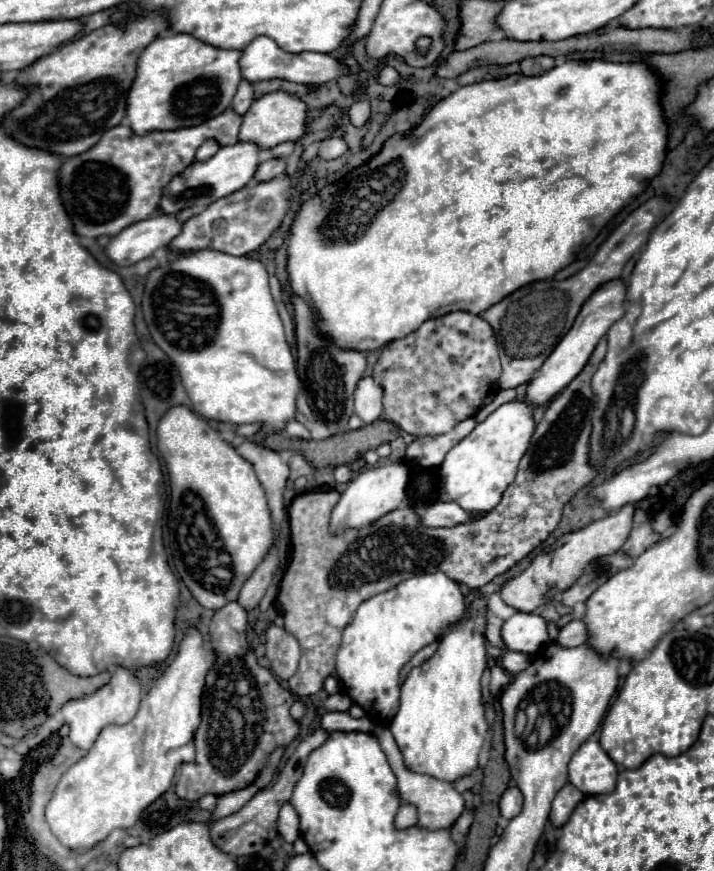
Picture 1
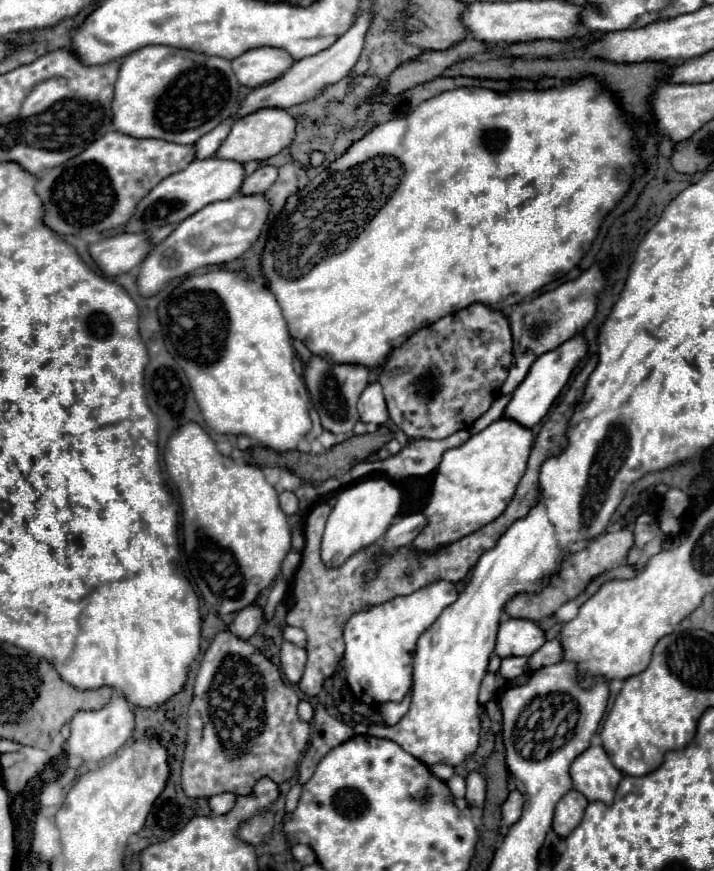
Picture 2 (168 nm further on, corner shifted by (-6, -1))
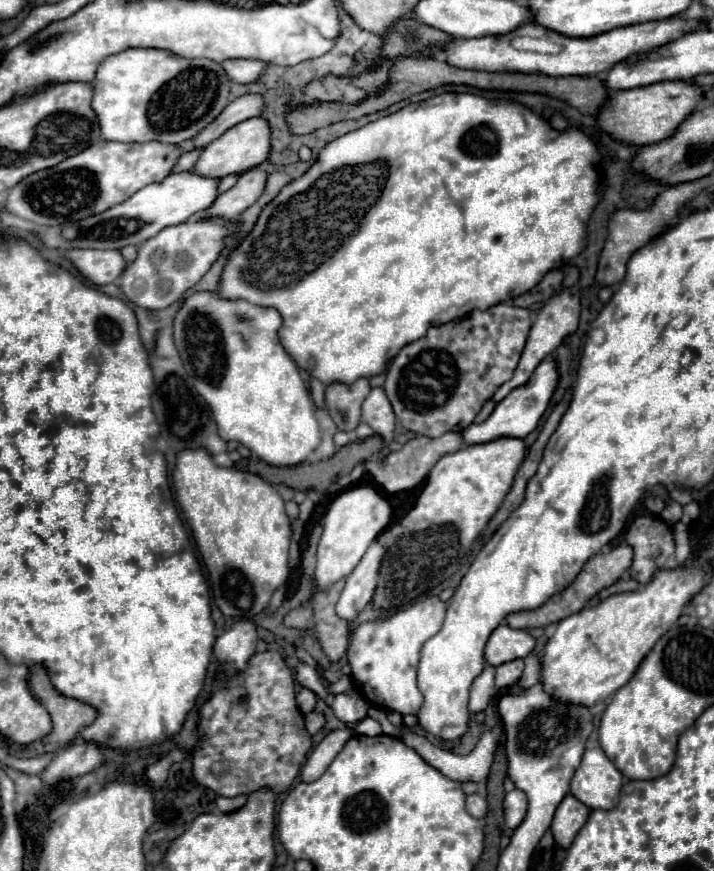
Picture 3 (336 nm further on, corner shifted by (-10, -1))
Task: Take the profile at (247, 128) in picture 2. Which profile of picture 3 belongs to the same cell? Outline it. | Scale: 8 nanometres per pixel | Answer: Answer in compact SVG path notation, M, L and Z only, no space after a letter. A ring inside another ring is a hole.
M250 118L244 120L236 126L232 126L230 130L226 130L220 138L216 138L214 142L208 144L208 148L204 148L200 160L196 162L194 170L196 174L204 174L204 176L228 176L228 174L242 174L246 170L252 170L260 164L264 164L270 156L270 126L268 120L264 118Z

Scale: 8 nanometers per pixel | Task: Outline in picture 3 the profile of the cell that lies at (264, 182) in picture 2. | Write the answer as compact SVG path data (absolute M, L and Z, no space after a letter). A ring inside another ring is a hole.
M252 168L252 170L244 172L238 178L236 186L230 188L228 192L220 194L216 198L216 202L206 212L202 212L202 216L218 218L222 222L238 218L248 206L252 206L260 198L260 194L264 192L264 186L266 186L266 178L268 178L268 174L260 168Z

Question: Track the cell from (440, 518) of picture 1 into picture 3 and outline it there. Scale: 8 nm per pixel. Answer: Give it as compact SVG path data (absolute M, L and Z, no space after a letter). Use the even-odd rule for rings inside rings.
M378 540L368 548L364 558L348 576L350 580L346 580L344 592L336 604L338 616L352 622L364 610L364 606L374 598L374 592L378 586L378 572L380 572L384 554L386 554L386 548Z

